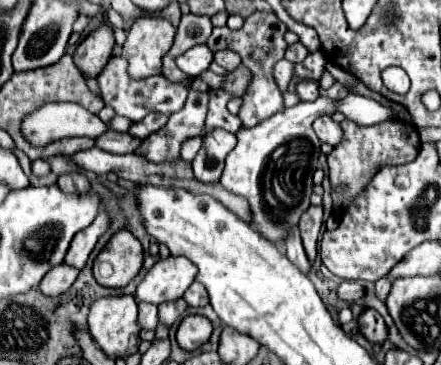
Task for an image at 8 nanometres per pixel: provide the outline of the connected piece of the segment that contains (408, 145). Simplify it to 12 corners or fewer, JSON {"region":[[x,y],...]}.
{"region":[[345,119],[327,155],[335,209],[381,167],[409,163],[417,127]]}

